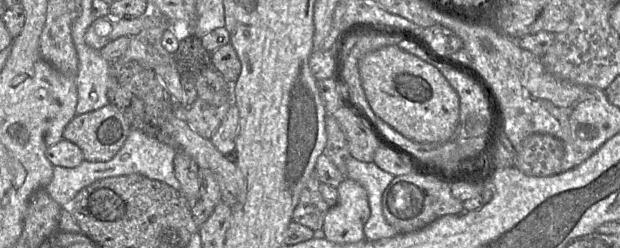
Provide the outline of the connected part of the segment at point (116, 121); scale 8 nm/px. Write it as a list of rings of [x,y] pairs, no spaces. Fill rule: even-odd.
[[[108,104],[98,110],[76,115],[65,127],[63,137],[82,150],[84,160],[106,162],[111,160],[121,149],[130,128],[125,117],[113,105]]]

